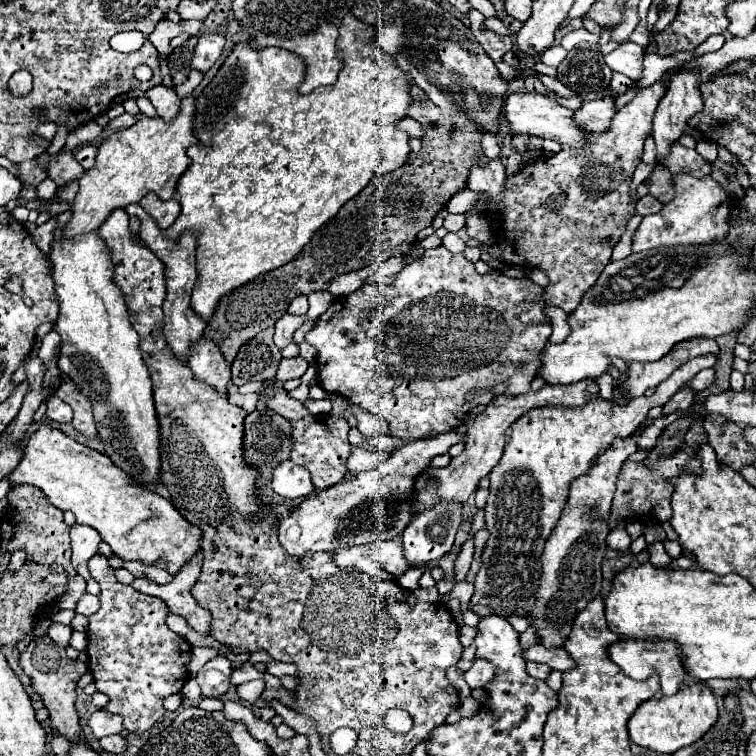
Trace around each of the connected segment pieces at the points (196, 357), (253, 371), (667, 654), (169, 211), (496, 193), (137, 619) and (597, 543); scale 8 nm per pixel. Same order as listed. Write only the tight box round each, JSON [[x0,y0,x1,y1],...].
[[188,337,230,393],[232,327,282,387],[608,639,686,697],[140,193,180,229],[468,159,504,205],[86,553,192,733],[526,437,638,649]]

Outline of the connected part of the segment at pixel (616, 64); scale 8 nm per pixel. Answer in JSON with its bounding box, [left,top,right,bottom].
[604,41,644,81]

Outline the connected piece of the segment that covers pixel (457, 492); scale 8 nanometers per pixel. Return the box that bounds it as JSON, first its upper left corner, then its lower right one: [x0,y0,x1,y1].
[414,381,598,513]

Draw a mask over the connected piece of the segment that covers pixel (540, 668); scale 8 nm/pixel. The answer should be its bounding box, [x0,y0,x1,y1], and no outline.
[528,661,550,679]

